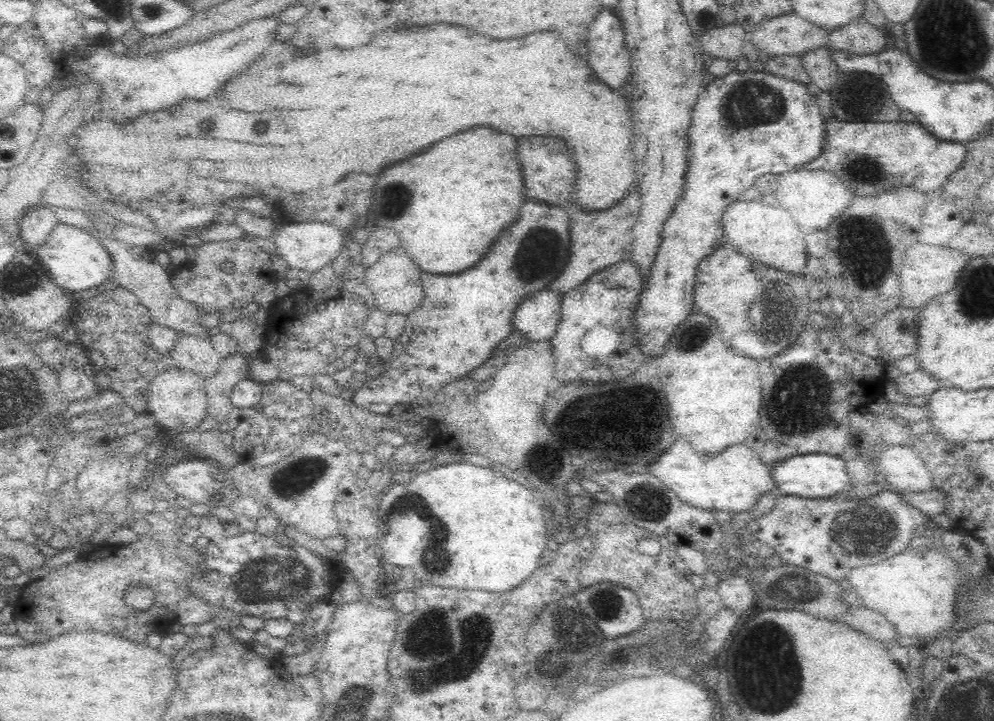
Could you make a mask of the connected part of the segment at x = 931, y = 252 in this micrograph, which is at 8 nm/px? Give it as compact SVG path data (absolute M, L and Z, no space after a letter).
M917 241L907 247L904 254L904 262L898 268L899 282L902 283L902 307L909 309L921 309L938 294L946 294L950 288L954 288L954 282L958 282L958 274L962 274L966 262L972 256L952 250L952 248L940 248L940 246L926 246Z

